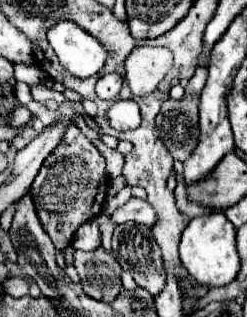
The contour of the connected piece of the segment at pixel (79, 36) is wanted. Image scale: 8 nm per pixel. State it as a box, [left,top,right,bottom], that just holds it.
[47,21,107,79]

